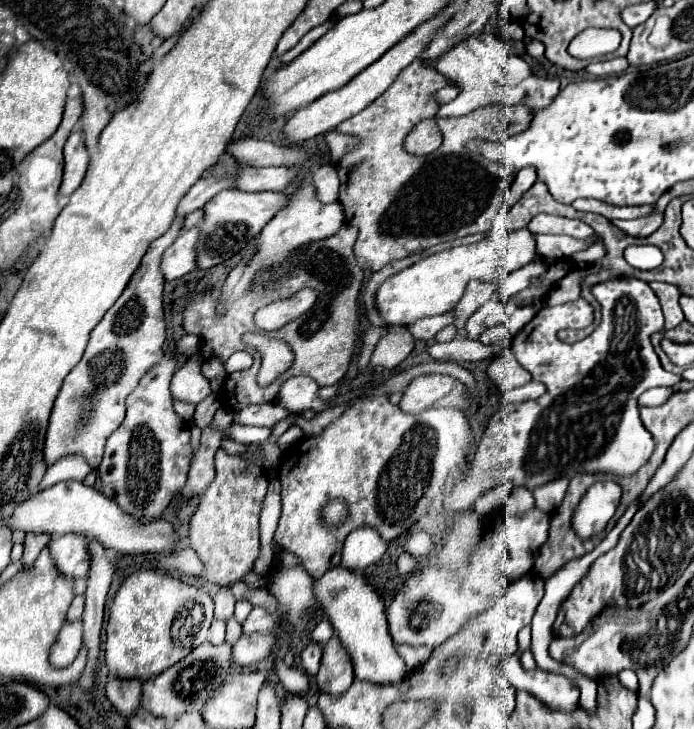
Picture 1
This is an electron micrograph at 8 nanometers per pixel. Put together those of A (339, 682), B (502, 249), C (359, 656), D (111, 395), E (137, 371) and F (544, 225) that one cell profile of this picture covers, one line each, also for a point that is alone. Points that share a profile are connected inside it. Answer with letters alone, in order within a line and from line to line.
A
B
C
D E
F

